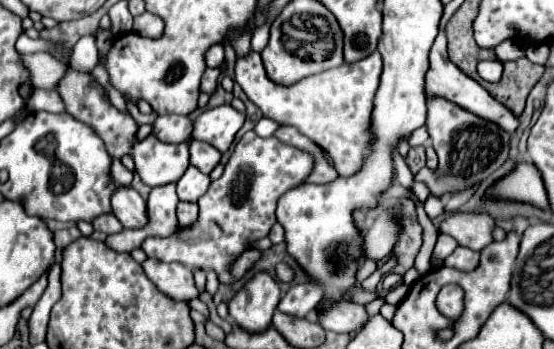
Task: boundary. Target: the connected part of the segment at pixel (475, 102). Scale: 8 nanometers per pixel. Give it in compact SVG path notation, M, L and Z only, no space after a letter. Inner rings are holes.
M444 31L438 33L438 37L434 39L434 45L430 49L430 69L426 73L426 95L428 97L448 97L450 101L456 101L456 105L460 105L462 109L468 109L468 111L476 113L478 117L486 117L488 121L500 125L508 133L514 133L520 125L520 119L508 107L504 107L502 103L492 99L490 93L480 83L476 83L466 73L456 69L456 65L452 65L452 61L448 59L448 53L446 53L446 35L444 35Z

